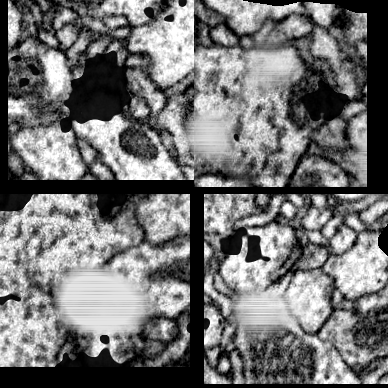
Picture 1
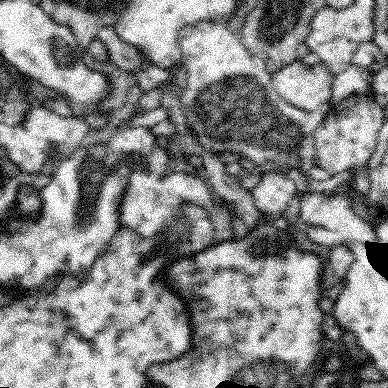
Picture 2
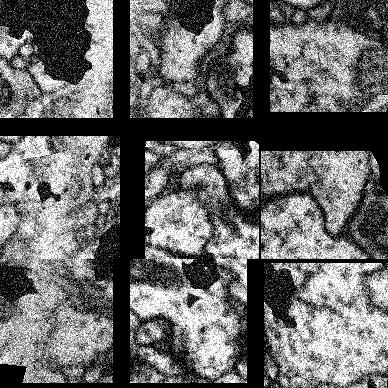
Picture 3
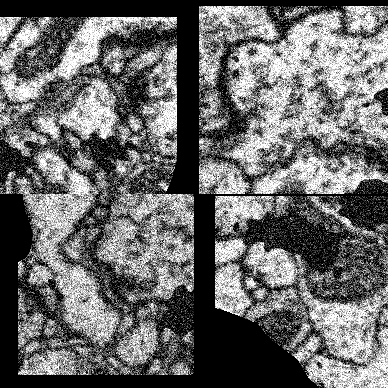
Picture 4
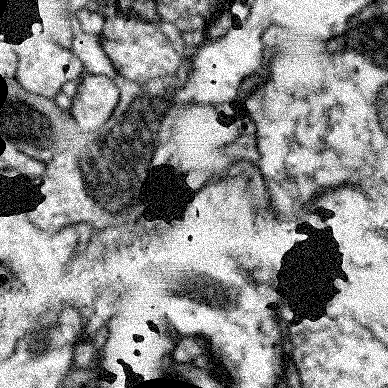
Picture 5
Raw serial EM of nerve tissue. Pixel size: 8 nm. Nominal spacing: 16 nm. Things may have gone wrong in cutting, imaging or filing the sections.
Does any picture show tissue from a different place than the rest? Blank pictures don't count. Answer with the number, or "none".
none

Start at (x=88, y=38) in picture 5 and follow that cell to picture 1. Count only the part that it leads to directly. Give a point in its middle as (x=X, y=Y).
(x=313, y=256)

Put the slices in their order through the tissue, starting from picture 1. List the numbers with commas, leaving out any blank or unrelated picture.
1, 2, 3, 4, 5

